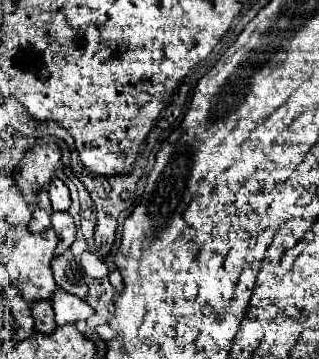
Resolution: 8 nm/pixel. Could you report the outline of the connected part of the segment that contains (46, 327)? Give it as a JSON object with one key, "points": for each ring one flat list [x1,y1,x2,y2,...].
{"points":[[35,302,31,306,31,312,33,312,33,318,35,318,35,332,51,334,55,330,51,302]]}

